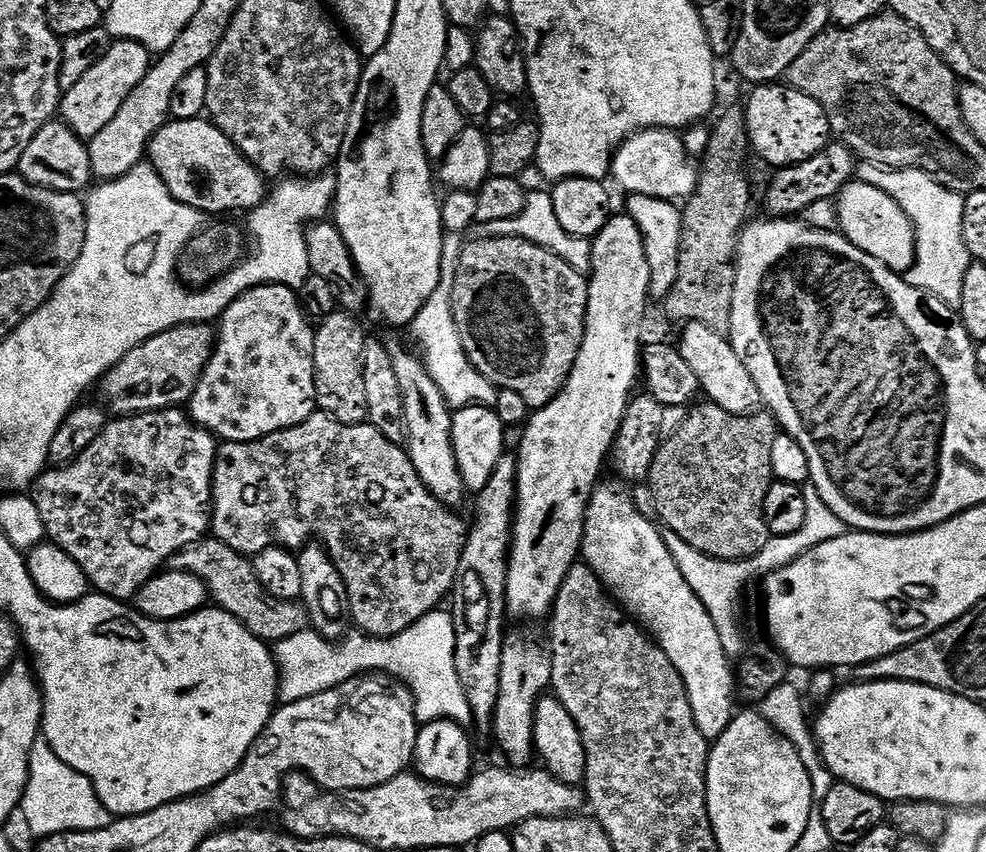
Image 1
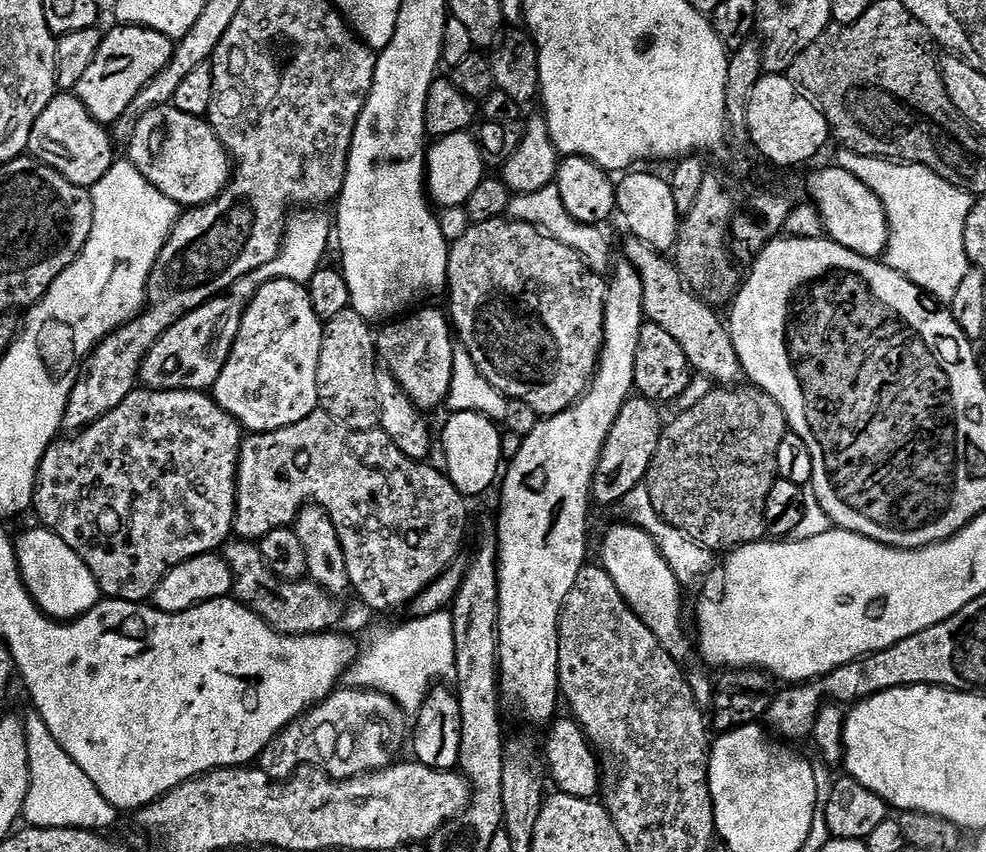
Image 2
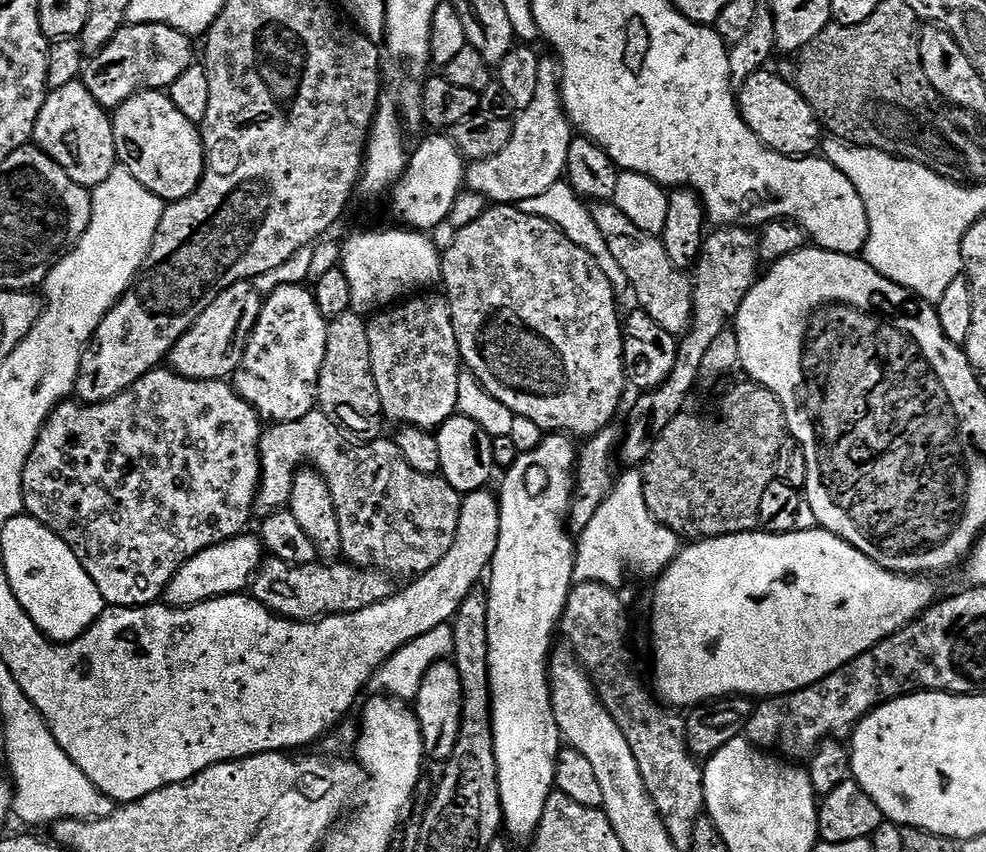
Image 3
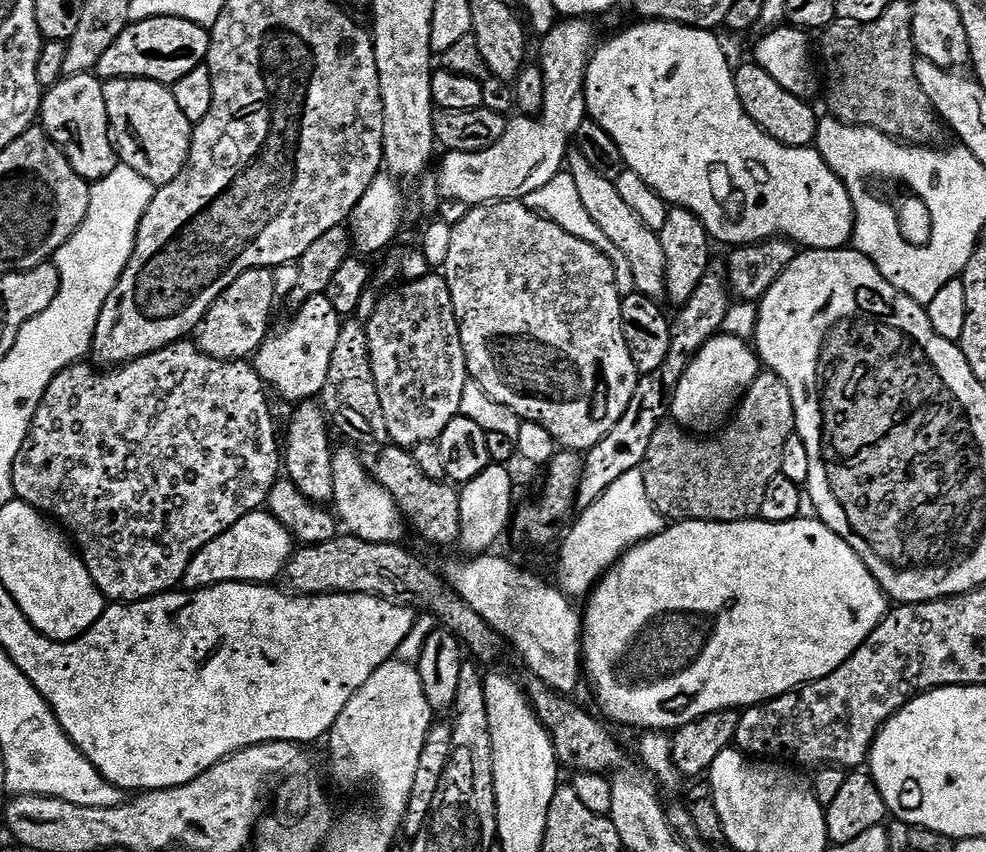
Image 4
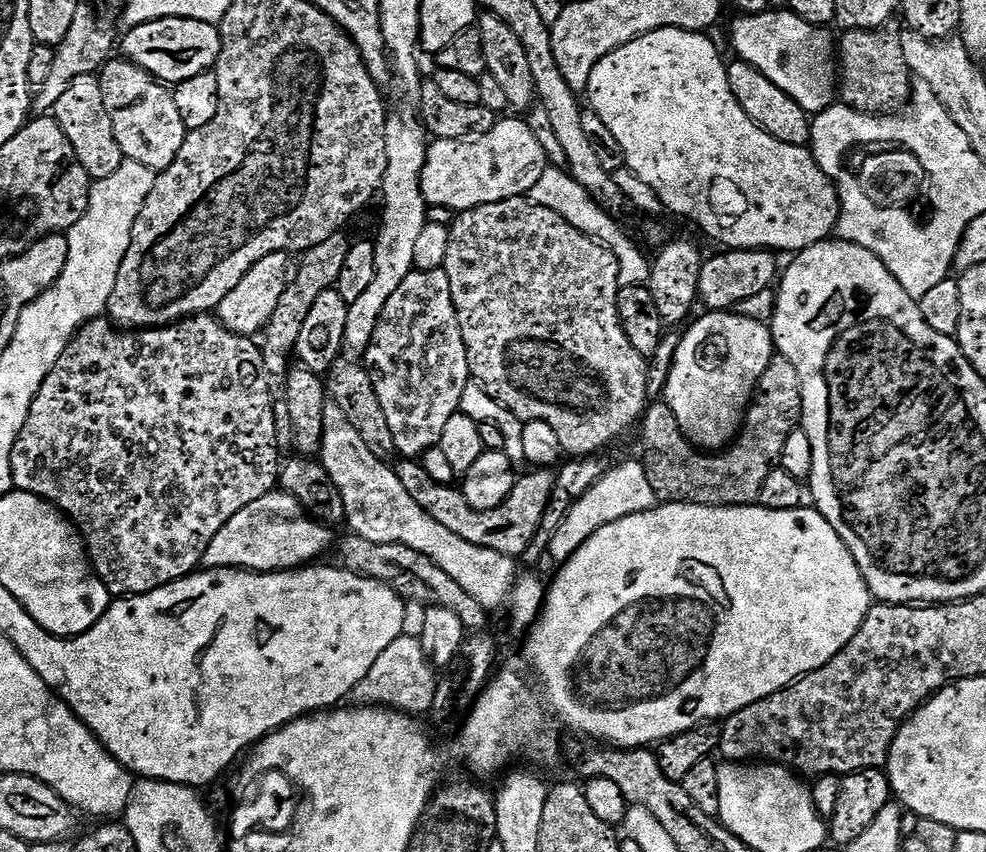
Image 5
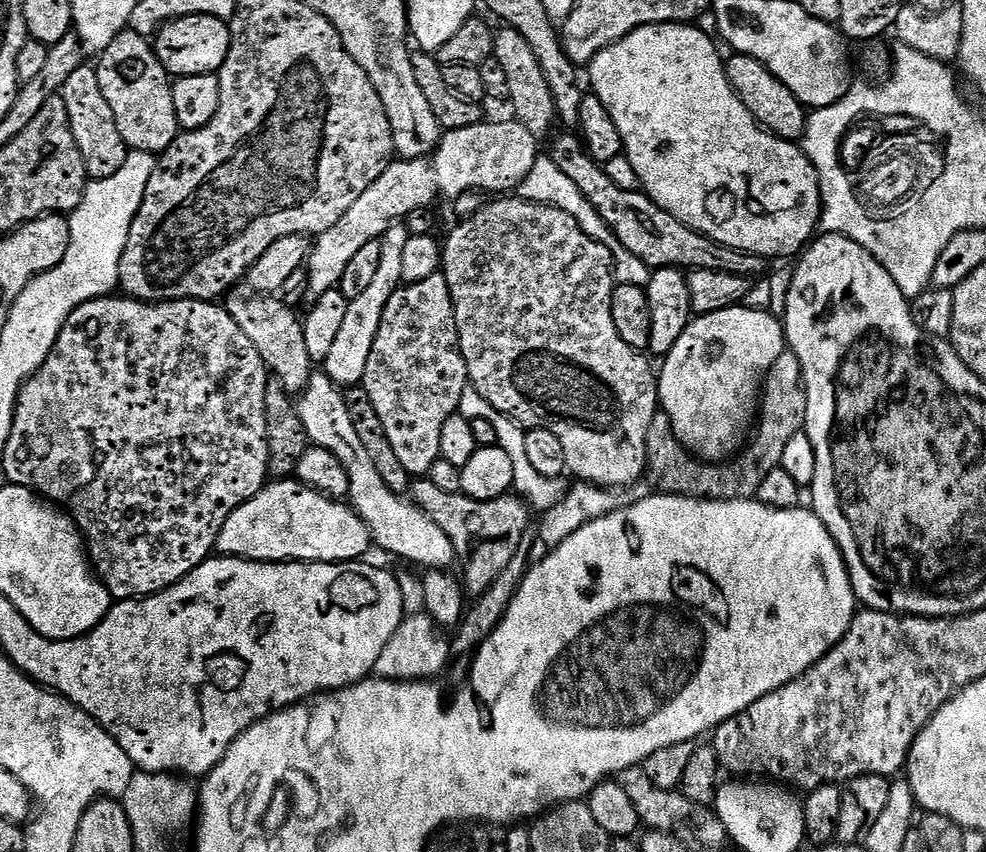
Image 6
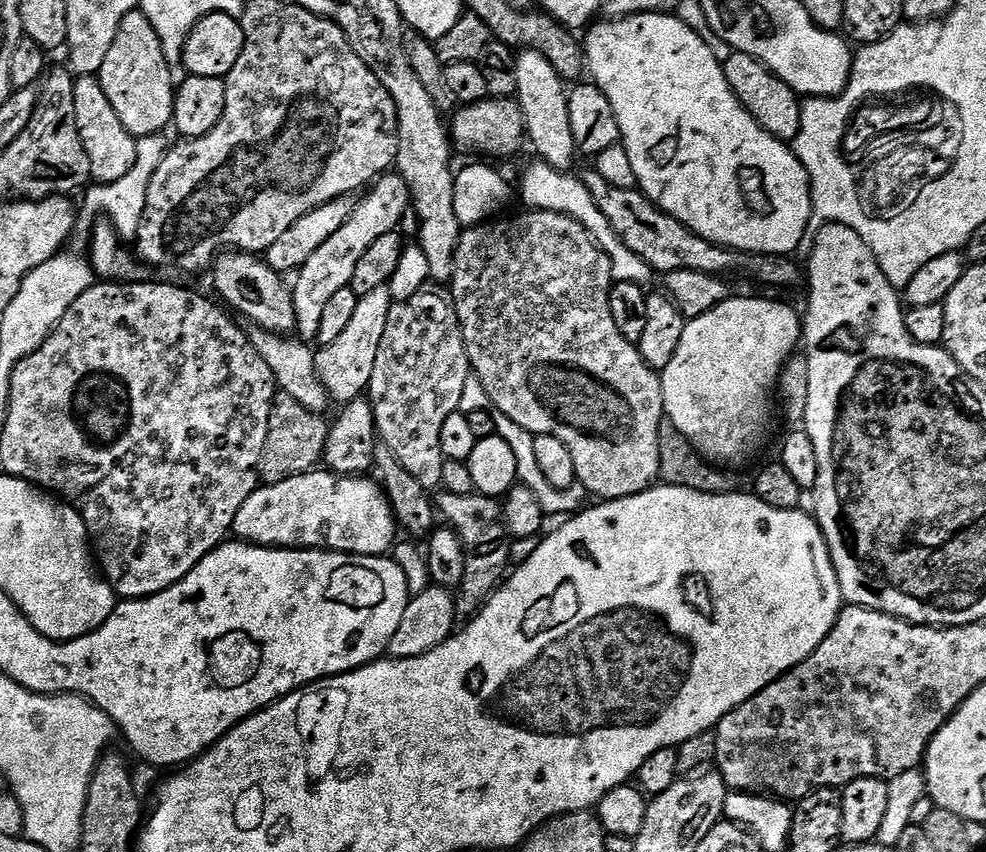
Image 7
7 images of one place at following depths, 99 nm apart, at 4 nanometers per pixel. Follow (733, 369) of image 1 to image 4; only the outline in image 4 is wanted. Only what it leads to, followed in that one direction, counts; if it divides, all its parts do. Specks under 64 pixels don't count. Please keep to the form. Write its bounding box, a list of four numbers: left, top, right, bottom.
[566,151,666,301]

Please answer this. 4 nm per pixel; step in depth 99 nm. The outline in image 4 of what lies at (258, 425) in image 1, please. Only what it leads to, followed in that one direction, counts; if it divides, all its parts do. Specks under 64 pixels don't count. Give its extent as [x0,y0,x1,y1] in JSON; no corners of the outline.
[254,294,342,402]

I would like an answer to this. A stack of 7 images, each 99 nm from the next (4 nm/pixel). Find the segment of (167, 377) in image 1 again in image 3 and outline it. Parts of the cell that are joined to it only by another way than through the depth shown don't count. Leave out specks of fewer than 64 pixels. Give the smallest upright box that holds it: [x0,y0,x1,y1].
[170,280,262,378]

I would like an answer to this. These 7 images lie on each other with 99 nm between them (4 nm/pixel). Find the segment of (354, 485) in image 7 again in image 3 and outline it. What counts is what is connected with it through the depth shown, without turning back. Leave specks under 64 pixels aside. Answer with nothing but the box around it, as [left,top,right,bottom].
[167,534,266,606]

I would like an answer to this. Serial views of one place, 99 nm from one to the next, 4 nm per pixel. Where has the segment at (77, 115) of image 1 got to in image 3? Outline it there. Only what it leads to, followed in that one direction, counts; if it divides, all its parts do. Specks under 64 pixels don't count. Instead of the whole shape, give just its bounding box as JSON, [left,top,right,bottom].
[82,24,193,110]

